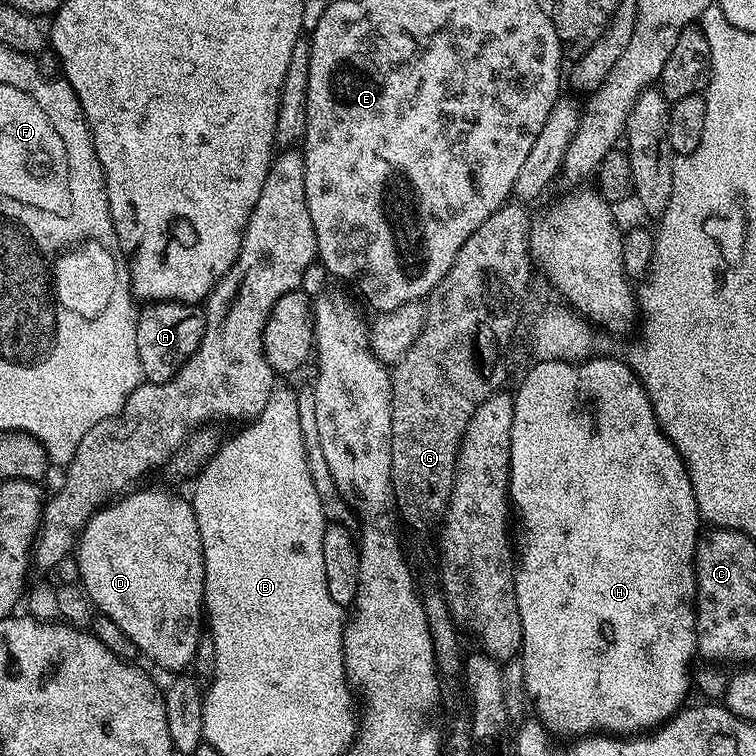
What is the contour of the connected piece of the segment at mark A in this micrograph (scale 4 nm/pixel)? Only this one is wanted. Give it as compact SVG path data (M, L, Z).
M177 300L145 303L136 317L138 358L142 362L144 380L149 384L161 384L172 379L173 374L198 350L203 333L204 313L197 305Z

